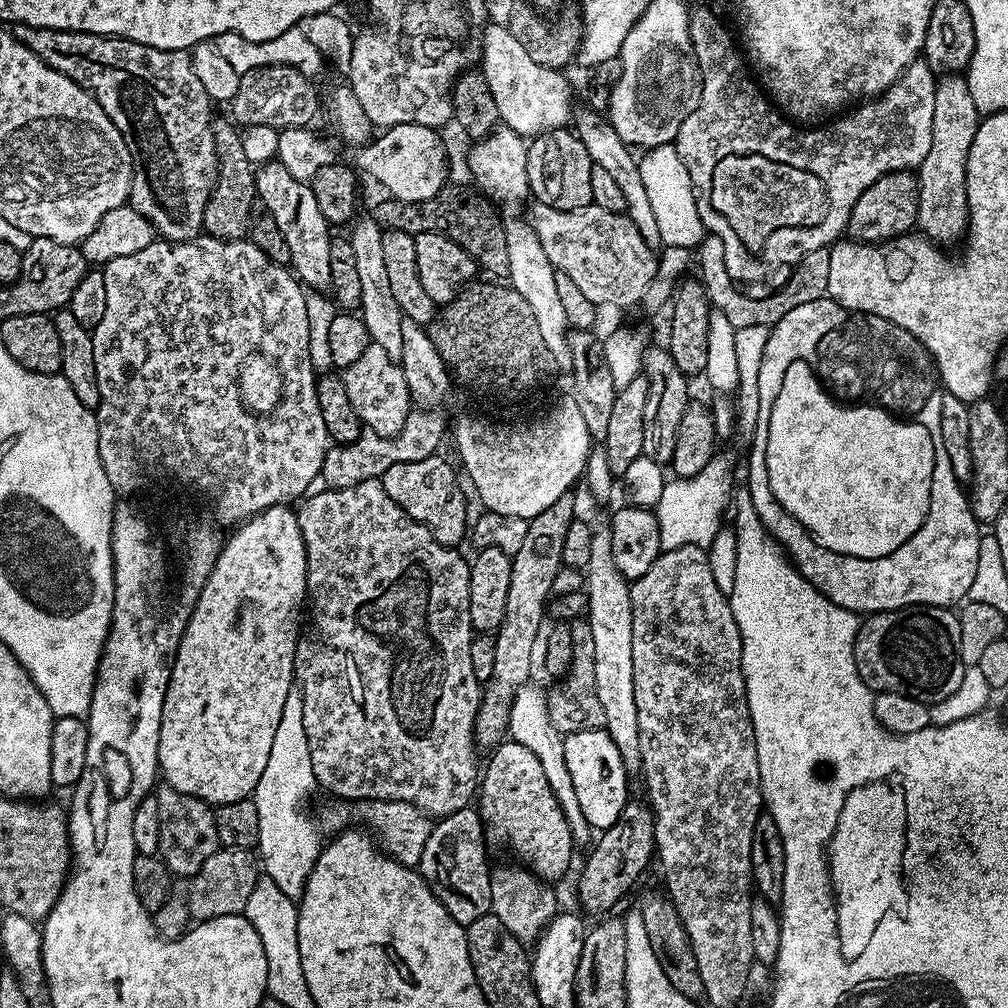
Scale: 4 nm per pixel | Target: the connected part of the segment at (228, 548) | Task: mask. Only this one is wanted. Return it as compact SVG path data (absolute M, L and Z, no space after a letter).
M275 504L272 508L265 508L263 512L256 513L255 516L243 521L235 529L236 533L233 534L229 540L221 547L218 558L214 562L214 570L210 570L210 578L206 578L206 586L202 586L200 597L196 600L196 606L192 610L192 616L188 619L186 630L180 639L180 645L176 651L176 657L172 663L172 673L170 674L170 682L166 690L166 702L162 706L162 726L158 734L158 762L160 763L158 772L162 777L163 783L174 786L174 790L182 790L182 794L190 794L194 798L204 800L209 806L219 806L222 804L229 804L230 802L238 802L239 800L247 800L253 795L255 787L258 786L258 780L262 778L262 772L266 769L266 764L269 761L270 750L274 745L274 733L278 730L278 718L282 718L282 706L286 705L286 694L290 694L294 687L294 673L296 667L294 666L294 654L296 653L296 642L302 635L302 616L300 620L300 607L305 607L306 597L308 595L308 567L306 566L306 546L302 542L302 530L296 521L296 513L291 507Z

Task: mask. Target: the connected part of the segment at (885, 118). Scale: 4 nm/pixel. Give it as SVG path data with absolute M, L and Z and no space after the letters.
M693 7L688 17L688 25L690 26L690 42L694 46L694 52L698 54L698 66L702 70L702 98L694 114L690 114L686 122L682 122L674 143L682 162L686 162L686 170L690 170L690 182L696 188L696 205L704 227L709 233L722 238L726 248L735 250L740 248L741 243L738 233L730 227L730 222L723 219L714 206L716 180L720 180L720 176L728 176L728 168L720 168L720 172L715 172L715 168L718 162L726 162L726 158L765 156L774 162L789 164L798 170L806 170L817 176L824 183L824 193L828 196L828 203L824 209L824 217L820 219L818 231L824 236L837 235L836 237L839 237L847 229L848 219L854 210L854 202L862 198L862 194L873 182L887 176L889 172L919 169L921 162L930 151L934 130L934 94L938 78L923 58L913 60L908 69L898 77L896 83L890 85L885 92L881 92L871 102L856 106L861 108L854 109L849 116L841 115L839 117L841 120L837 124L816 128L812 133L792 132L793 121L781 115L771 99L762 91L745 57L741 53L741 57L736 53L736 44L732 41L731 34L724 29L723 22L710 9Z

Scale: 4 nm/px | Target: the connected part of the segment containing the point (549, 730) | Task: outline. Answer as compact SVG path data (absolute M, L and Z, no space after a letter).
M535 682L523 684L516 691L516 697L510 710L508 736L514 742L518 742L518 746L526 746L526 750L531 750L537 756L542 770L546 773L546 780L550 782L552 793L558 798L558 804L562 806L563 816L566 818L567 825L570 826L573 845L587 847L593 839L594 832L586 822L585 814L582 813L578 794L574 794L574 782L570 782L570 770L566 770L564 736L556 729L554 722L550 722L545 689L540 689Z

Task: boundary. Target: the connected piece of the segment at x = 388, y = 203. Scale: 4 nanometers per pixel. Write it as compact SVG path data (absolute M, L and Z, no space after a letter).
M448 186L436 195L434 203L428 200L415 204L385 198L386 200L377 206L374 219L385 229L408 232L414 237L419 232L431 232L435 228L435 231L442 232L454 242L458 242L458 246L462 246L462 250L466 250L466 254L473 256L483 271L485 268L486 271L493 272L496 275L493 277L496 278L507 277L508 255L506 254L506 234L504 233L505 223L500 222L481 195L475 191L472 192L455 192L452 186Z

